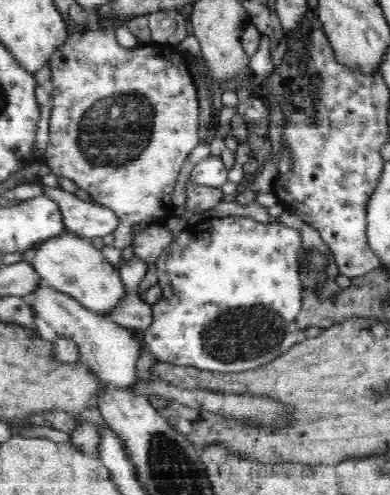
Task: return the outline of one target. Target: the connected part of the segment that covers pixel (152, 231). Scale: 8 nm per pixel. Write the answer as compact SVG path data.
M149 224L138 235L134 236L132 247L134 256L141 261L154 263L161 256L164 248L167 248L175 238L166 226Z

